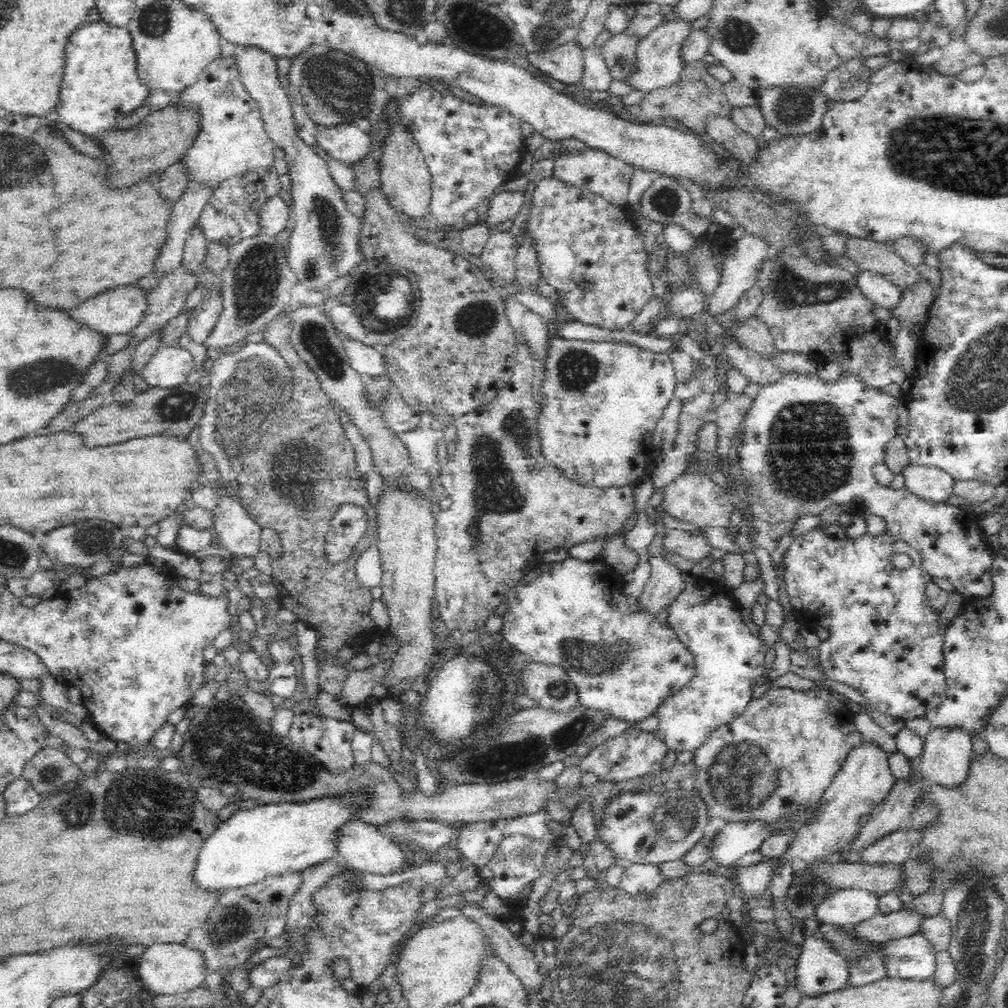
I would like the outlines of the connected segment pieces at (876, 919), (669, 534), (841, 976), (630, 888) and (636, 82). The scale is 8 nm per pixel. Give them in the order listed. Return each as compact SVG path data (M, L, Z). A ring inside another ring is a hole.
M901 909L891 914L880 913L861 924L849 926L849 930L861 936L862 939L881 943L885 940L918 933L927 918L916 910Z
M666 529L662 546L696 563L700 563L703 558L710 557L710 554L717 550L706 536L683 529Z
M812 925L804 933L801 942L802 952L797 959L796 978L794 985L803 996L816 998L822 994L830 994L842 990L847 986L849 963L846 958L839 955L819 934L816 934Z
M628 864L625 866L619 886L626 892L640 896L652 893L668 878L660 865Z
M678 18L663 22L661 25L653 28L649 34L639 40L638 50L636 50L636 72L625 83L645 94L655 88L668 86L670 83L677 83L685 71L685 67L689 64L682 57L682 48L686 44L686 40L692 35L692 30L694 30L693 21Z

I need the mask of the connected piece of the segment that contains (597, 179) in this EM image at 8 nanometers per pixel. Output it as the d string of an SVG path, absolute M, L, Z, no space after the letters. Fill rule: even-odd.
M588 147L581 152L572 151L555 158L552 175L570 184L578 185L586 191L599 194L608 200L608 202L621 207L623 204L629 203L628 194L633 174L634 168L630 164L607 155L604 151Z

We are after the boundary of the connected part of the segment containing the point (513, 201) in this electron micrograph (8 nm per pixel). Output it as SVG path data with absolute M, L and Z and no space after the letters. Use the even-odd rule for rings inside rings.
M526 190L498 192L491 198L484 222L494 228L505 220L514 219L524 204Z

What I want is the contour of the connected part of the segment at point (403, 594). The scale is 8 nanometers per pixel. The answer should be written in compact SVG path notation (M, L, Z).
M385 485L377 504L378 521L378 542L379 557L383 576L380 587L382 587L381 600L388 608L390 616L389 627L383 632L388 635L389 640L397 646L394 654L391 656L382 684L388 688L387 696L400 702L402 694L406 690L400 690L400 684L404 682L414 682L418 676L424 676L429 667L434 663L436 650L434 648L434 608L436 604L436 584L437 577L434 574L436 568L436 552L438 548L437 537L435 536L435 515L431 511L429 503L417 494L410 494L407 491L399 491L395 488Z

